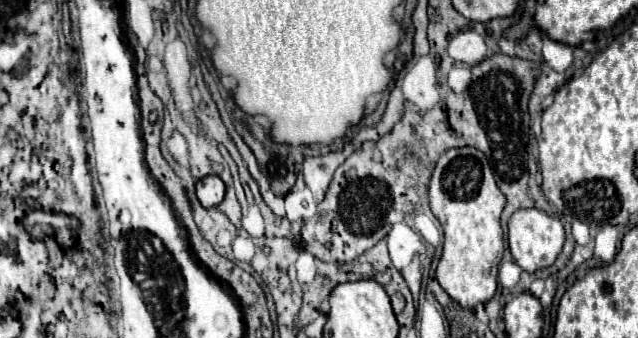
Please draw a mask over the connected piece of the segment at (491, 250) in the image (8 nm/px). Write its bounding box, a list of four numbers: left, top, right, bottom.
[429,148,505,308]

